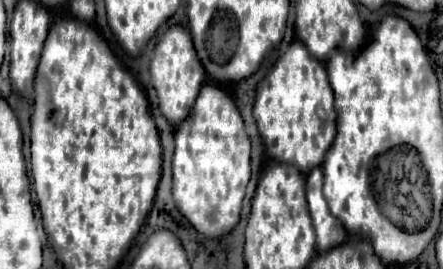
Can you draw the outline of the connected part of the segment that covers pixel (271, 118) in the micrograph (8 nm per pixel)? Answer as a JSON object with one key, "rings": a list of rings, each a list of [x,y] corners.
{"rings":[[[299,39],[289,43],[285,53],[259,81],[253,115],[267,157],[293,163],[303,173],[309,173],[315,165],[323,163],[323,153],[335,137],[333,89],[327,79],[325,63],[315,59]]]}

